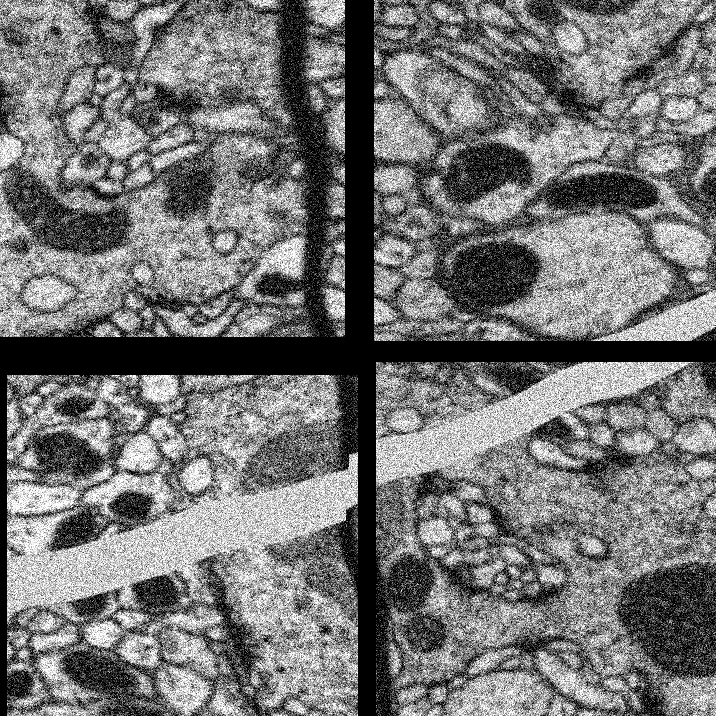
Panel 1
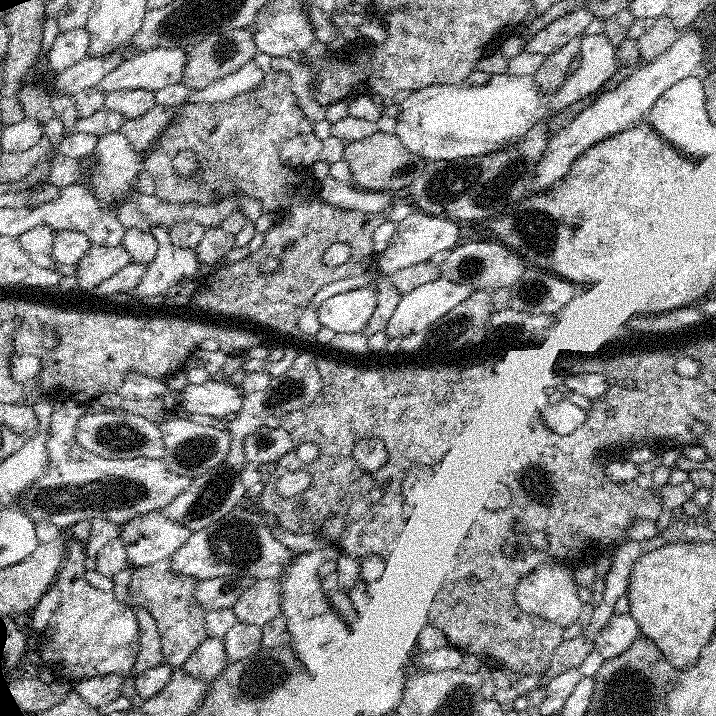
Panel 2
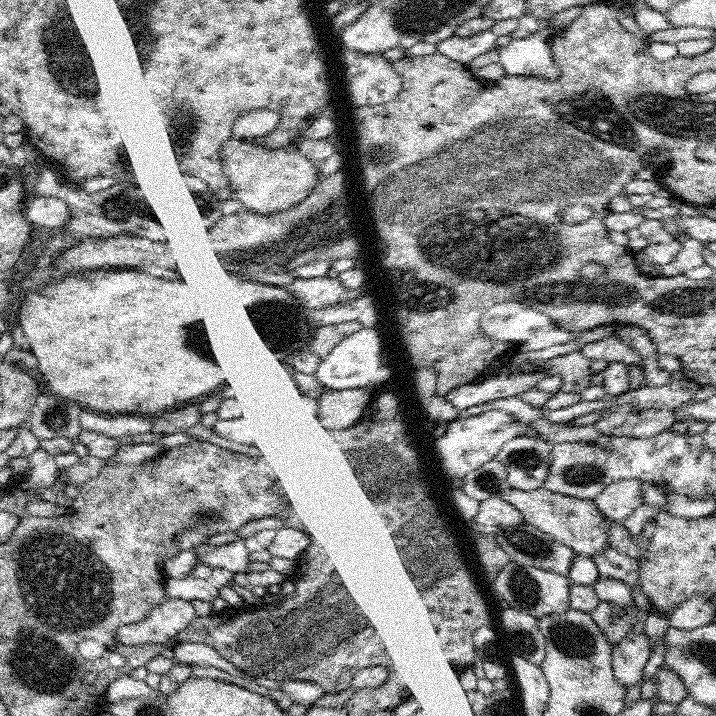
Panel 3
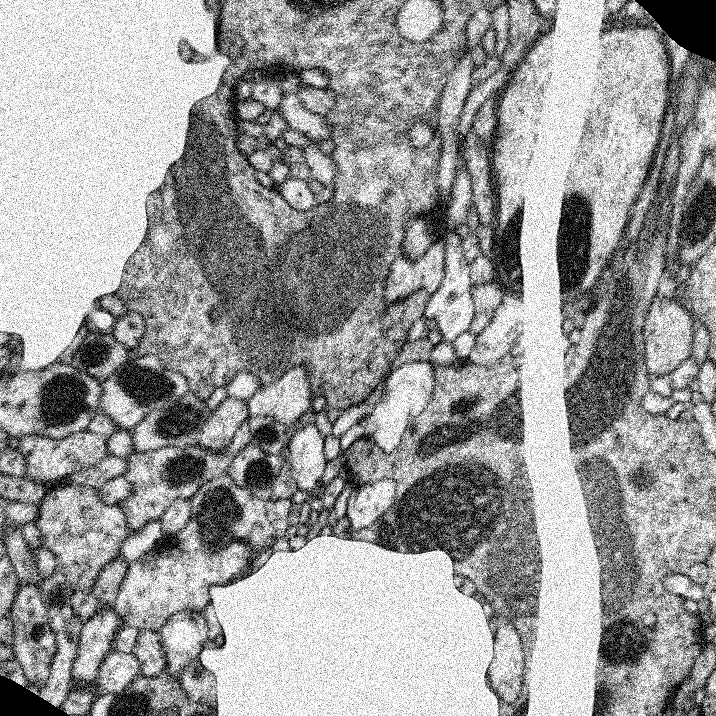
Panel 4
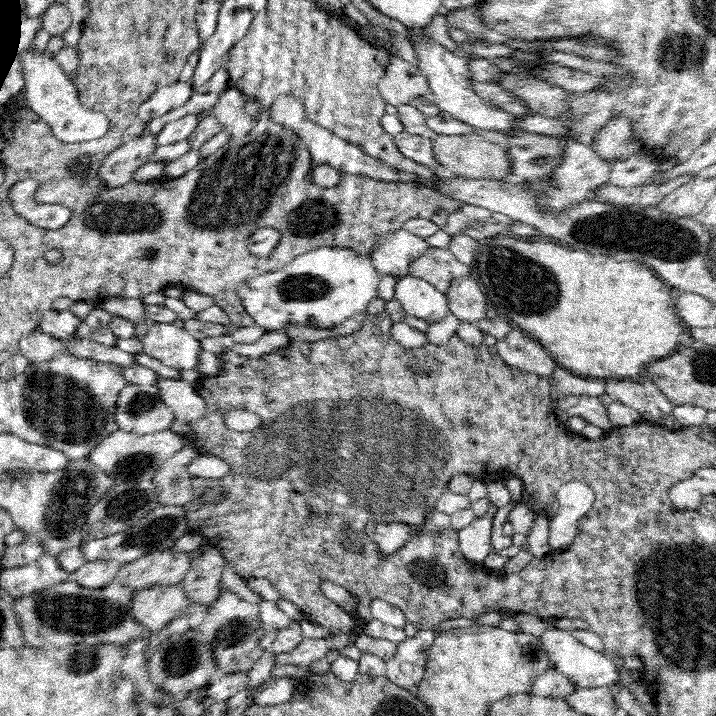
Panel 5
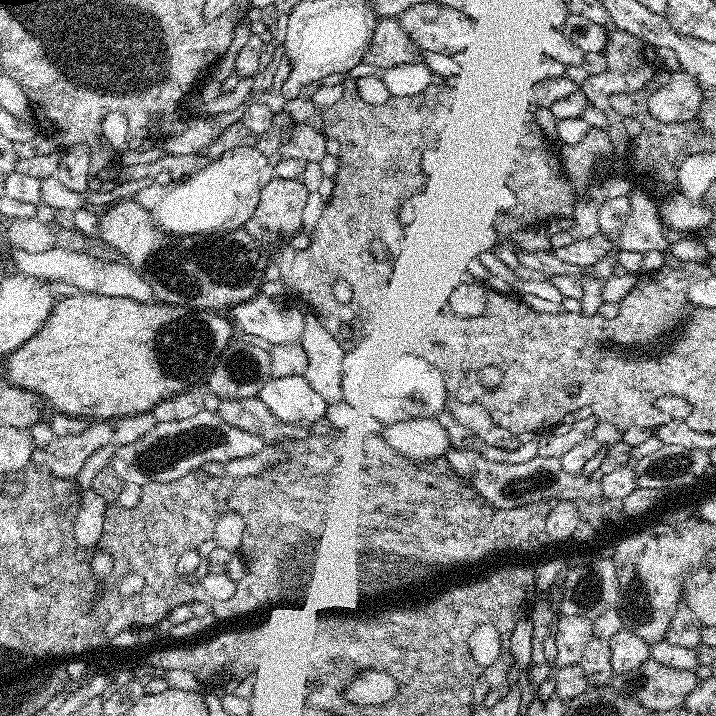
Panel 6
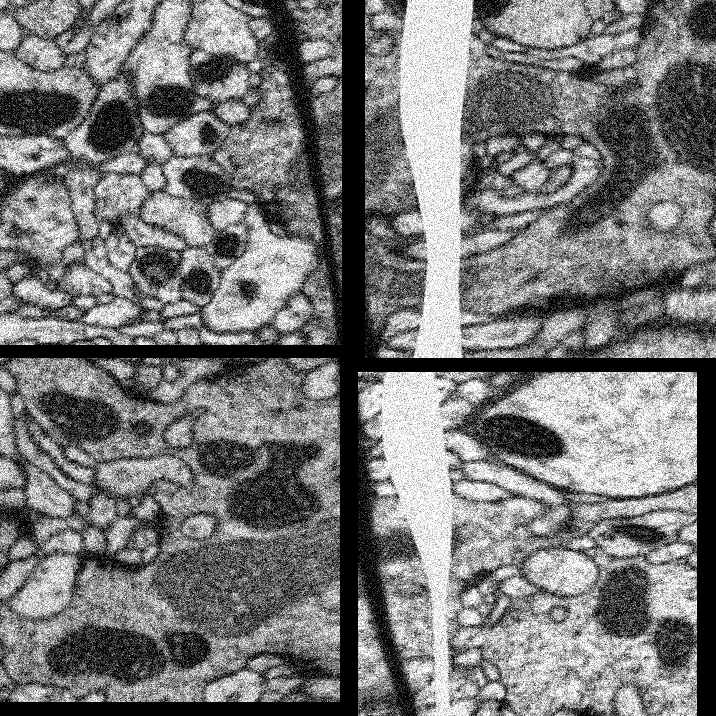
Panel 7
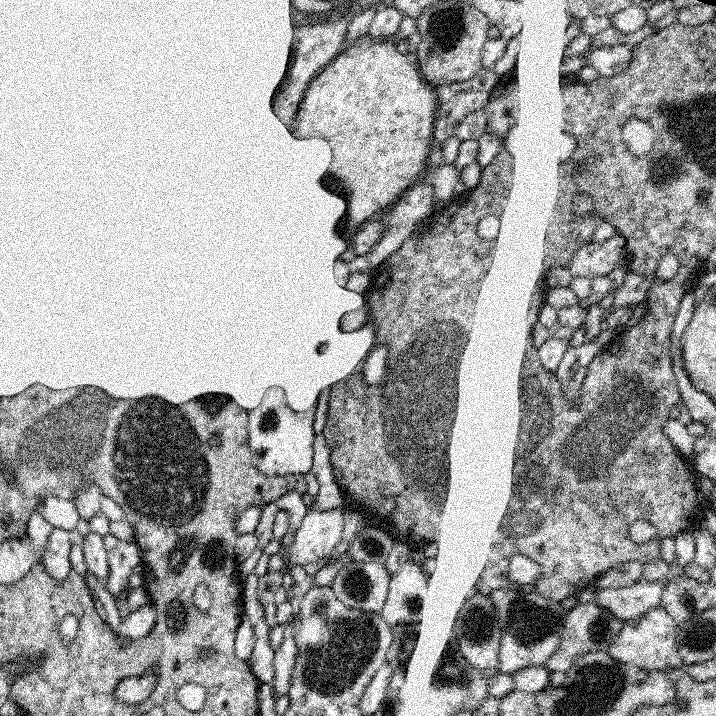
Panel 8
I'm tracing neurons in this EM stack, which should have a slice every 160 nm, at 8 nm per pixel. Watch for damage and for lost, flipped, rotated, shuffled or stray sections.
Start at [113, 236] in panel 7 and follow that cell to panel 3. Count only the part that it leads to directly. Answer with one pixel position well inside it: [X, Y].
[617, 500]

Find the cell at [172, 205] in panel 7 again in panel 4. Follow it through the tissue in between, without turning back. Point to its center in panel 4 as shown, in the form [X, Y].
[159, 474]

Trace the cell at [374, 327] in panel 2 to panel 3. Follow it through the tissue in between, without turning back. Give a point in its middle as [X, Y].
[317, 292]

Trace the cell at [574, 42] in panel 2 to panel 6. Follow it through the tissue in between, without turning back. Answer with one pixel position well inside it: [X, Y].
[221, 270]

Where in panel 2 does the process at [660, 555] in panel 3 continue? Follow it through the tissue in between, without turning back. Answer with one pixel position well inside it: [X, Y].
[92, 634]

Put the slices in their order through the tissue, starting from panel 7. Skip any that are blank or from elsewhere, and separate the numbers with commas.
7, 3, 4, 8, 5, 1, 6, 2

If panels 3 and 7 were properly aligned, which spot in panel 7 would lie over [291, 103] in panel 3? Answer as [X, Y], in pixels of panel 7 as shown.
[536, 624]

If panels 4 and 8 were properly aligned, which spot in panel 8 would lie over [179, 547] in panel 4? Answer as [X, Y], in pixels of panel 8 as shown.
[353, 693]

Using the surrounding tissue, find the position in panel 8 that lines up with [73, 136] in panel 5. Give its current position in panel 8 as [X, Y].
[79, 642]

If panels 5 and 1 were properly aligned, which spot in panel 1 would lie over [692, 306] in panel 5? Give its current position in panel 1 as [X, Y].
[674, 248]

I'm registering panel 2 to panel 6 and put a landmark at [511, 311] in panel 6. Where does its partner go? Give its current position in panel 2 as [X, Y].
[222, 291]

